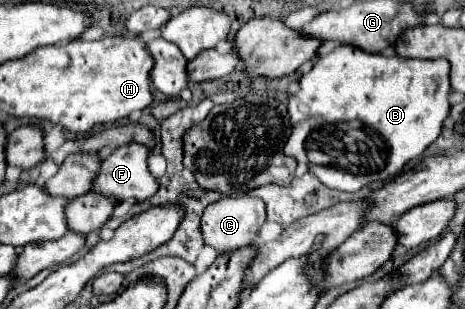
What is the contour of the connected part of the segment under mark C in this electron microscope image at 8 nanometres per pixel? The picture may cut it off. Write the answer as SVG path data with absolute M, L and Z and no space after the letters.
M251 195L221 197L219 201L211 203L205 209L201 219L201 231L207 245L215 247L219 253L225 253L253 243L263 223L265 223L265 203L259 197L251 197Z

